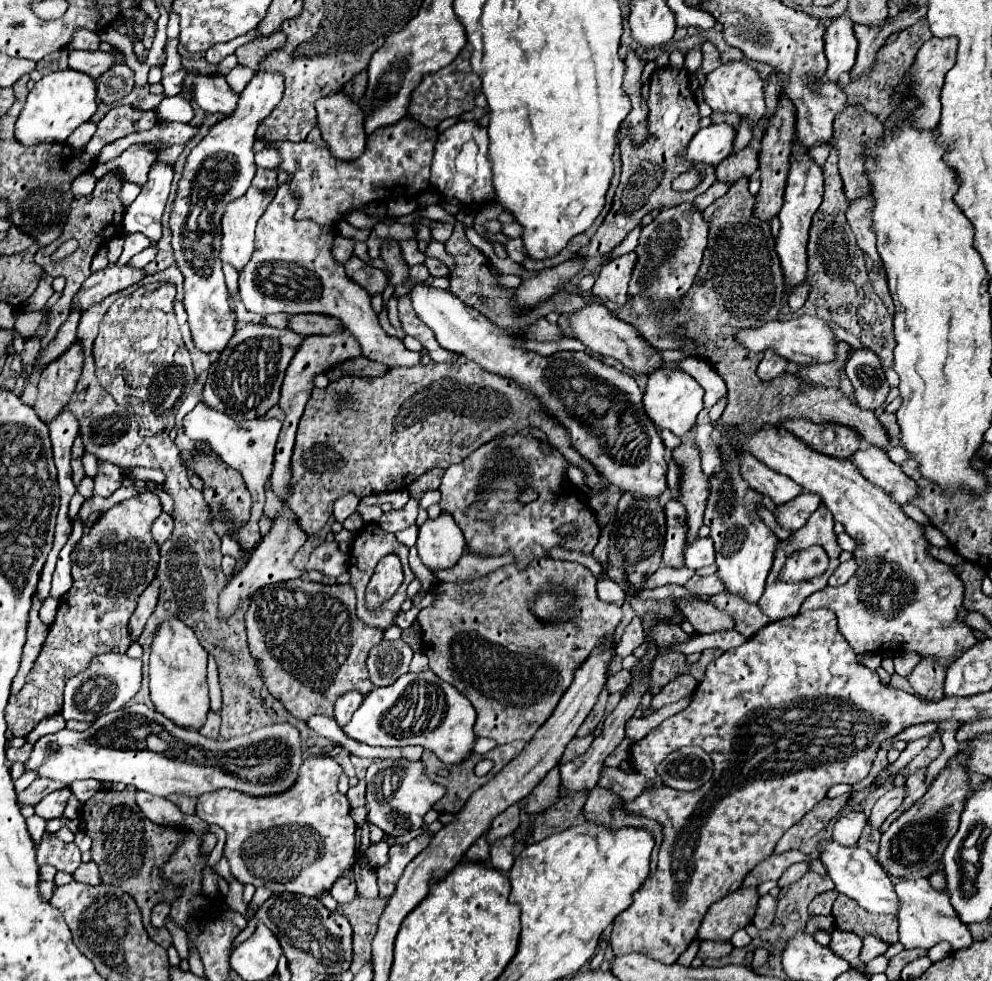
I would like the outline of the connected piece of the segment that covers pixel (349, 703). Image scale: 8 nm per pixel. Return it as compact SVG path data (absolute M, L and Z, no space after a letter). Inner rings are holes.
M350 691L350 693L346 693L346 695L342 695L338 701L336 701L336 715L334 715L334 719L336 719L336 723L340 725L340 727L344 727L348 721L350 721L350 717L352 717L352 713L362 705L362 701L364 701L364 697L360 695L360 693L356 693L356 691Z

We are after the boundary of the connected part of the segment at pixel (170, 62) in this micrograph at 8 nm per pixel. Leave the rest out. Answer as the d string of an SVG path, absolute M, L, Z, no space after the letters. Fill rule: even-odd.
M174 39L174 41L170 41L170 43L166 43L166 53L168 53L168 59L166 59L166 63L164 63L164 67L162 67L162 75L166 77L166 75L172 75L172 73L176 73L176 71L180 71L182 69L182 65L180 65L180 55L178 55L178 39Z

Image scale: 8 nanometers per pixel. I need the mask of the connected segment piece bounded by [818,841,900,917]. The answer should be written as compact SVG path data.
M822 841L818 845L820 851L820 859L828 869L830 879L834 881L836 889L848 897L852 897L854 901L858 901L860 907L864 907L870 913L878 913L878 915L892 915L898 917L898 909L900 909L900 899L894 891L894 883L890 881L890 877L886 875L886 871L880 867L880 863L866 851L860 847L842 847L836 841Z

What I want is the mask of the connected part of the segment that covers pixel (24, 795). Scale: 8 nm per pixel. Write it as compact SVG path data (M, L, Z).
M34 781L26 791L22 791L20 795L18 795L18 805L20 807L26 807L26 805L36 805L44 795L48 795L50 791L54 791L54 789L60 789L60 787L64 787L64 785L54 785L54 781Z

